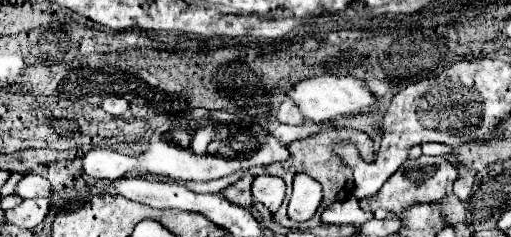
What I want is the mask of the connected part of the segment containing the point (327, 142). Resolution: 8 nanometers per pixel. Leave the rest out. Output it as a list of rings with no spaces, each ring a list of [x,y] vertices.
[[[334,128],[334,130],[324,130],[324,132],[320,132],[320,134],[314,134],[314,136],[308,136],[308,138],[302,138],[302,140],[296,140],[296,142],[288,144],[290,158],[288,158],[286,162],[278,162],[278,164],[270,164],[270,166],[256,166],[254,170],[250,170],[250,174],[252,174],[252,176],[258,176],[258,174],[274,174],[274,176],[282,176],[284,182],[286,182],[288,188],[290,188],[290,184],[292,184],[292,176],[298,174],[298,172],[304,172],[304,174],[308,174],[308,176],[320,180],[320,184],[324,186],[322,210],[326,210],[326,206],[330,206],[330,202],[340,202],[342,198],[348,198],[348,196],[352,194],[352,190],[354,190],[352,168],[348,168],[348,166],[340,160],[340,156],[336,156],[336,154],[332,152],[332,146],[334,146],[336,142],[340,142],[340,140],[350,140],[352,144],[356,144],[358,154],[360,154],[360,158],[362,158],[364,162],[372,162],[372,160],[374,160],[374,142],[370,140],[368,134],[364,134],[364,132],[360,132],[360,130],[352,130],[352,128]]]

